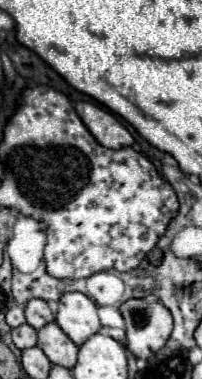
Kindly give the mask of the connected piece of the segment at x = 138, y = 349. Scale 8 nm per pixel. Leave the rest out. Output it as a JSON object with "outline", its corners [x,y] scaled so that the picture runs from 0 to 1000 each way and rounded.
{"outline":[[[653,784],[594,805],[624,852],[624,916],[683,942],[743,942],[792,926],[842,889],[842,821],[743,784]]]}

